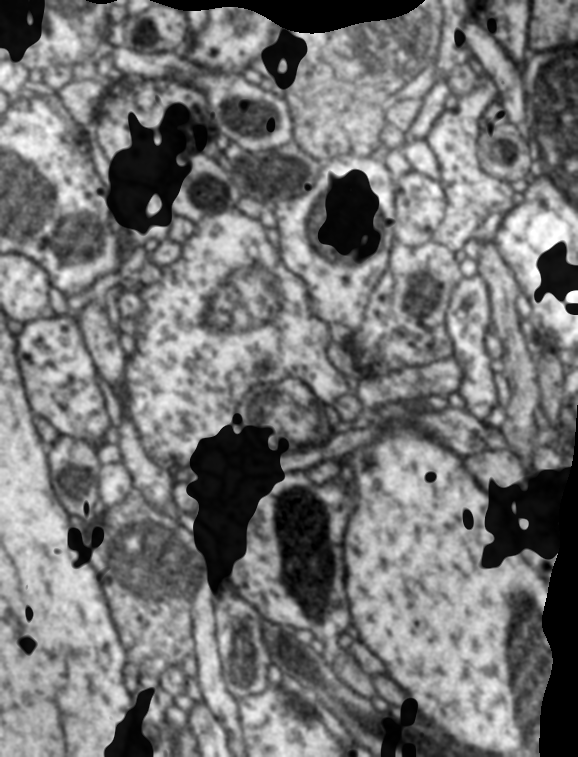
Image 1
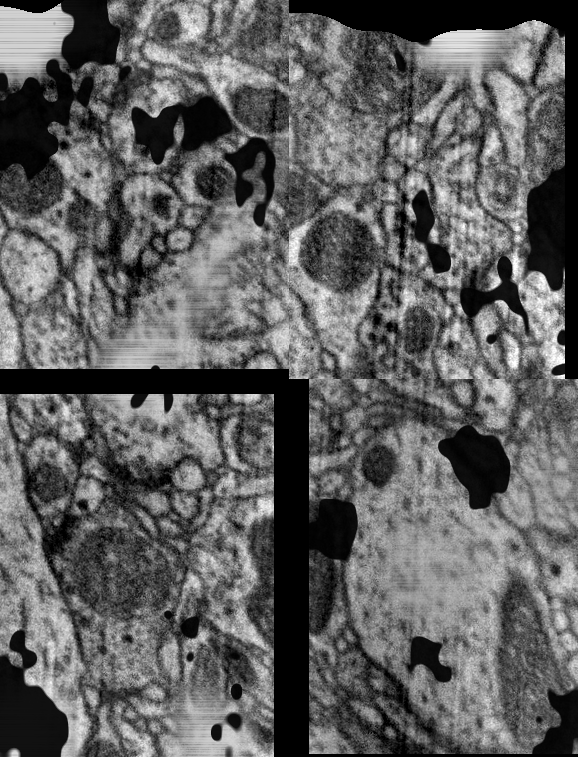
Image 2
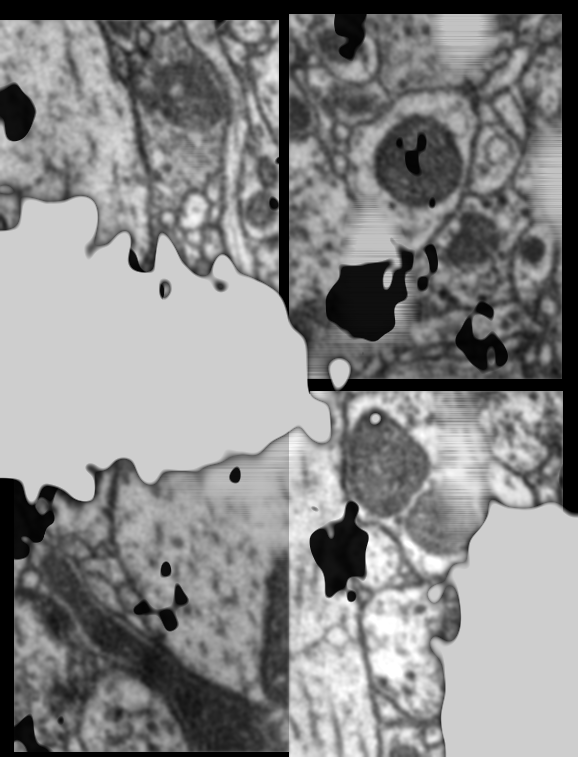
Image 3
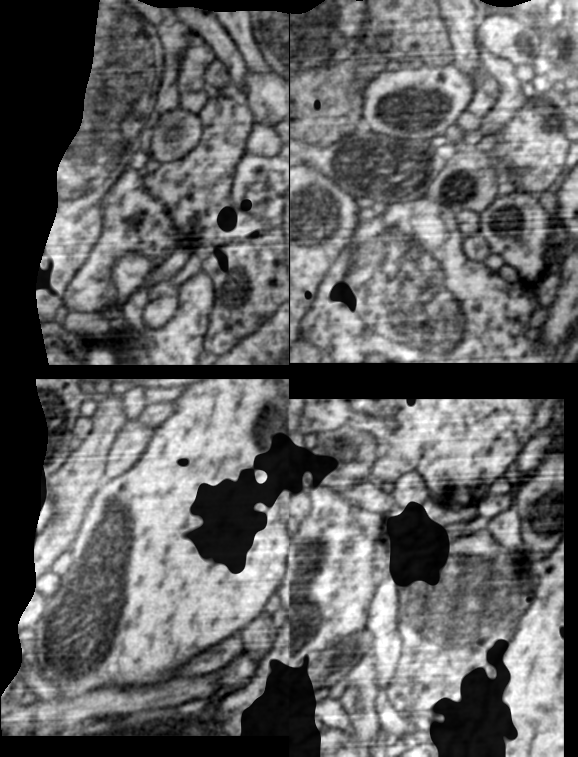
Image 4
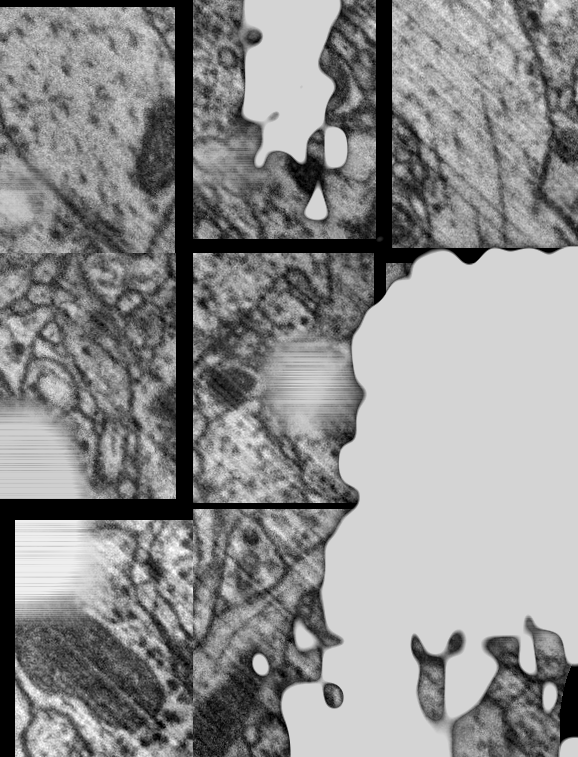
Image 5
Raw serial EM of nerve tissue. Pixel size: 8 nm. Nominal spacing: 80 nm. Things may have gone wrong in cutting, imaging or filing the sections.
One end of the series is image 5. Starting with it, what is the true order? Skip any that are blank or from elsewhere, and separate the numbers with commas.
5, 3, 1, 2, 4

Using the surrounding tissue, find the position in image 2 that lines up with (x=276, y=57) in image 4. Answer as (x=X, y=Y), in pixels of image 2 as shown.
(x=412, y=100)

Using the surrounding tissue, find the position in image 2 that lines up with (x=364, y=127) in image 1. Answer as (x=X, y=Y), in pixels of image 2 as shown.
(x=367, y=156)

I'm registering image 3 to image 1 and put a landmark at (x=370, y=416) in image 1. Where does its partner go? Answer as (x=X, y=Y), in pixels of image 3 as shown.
(x=417, y=354)

